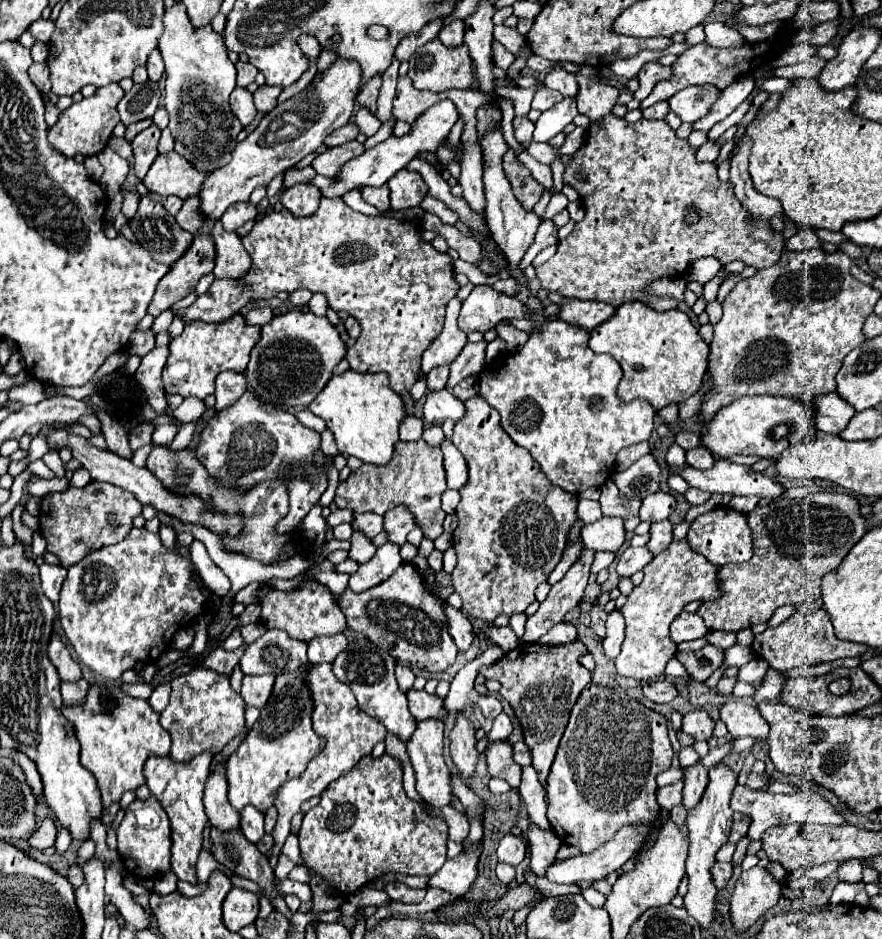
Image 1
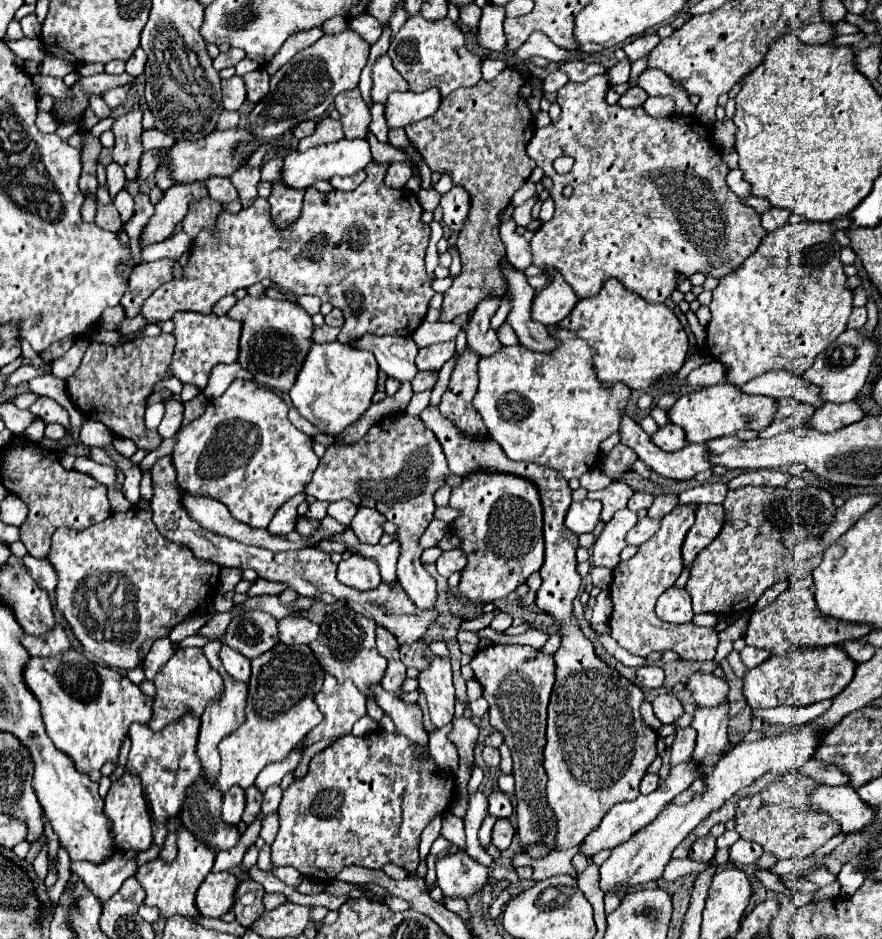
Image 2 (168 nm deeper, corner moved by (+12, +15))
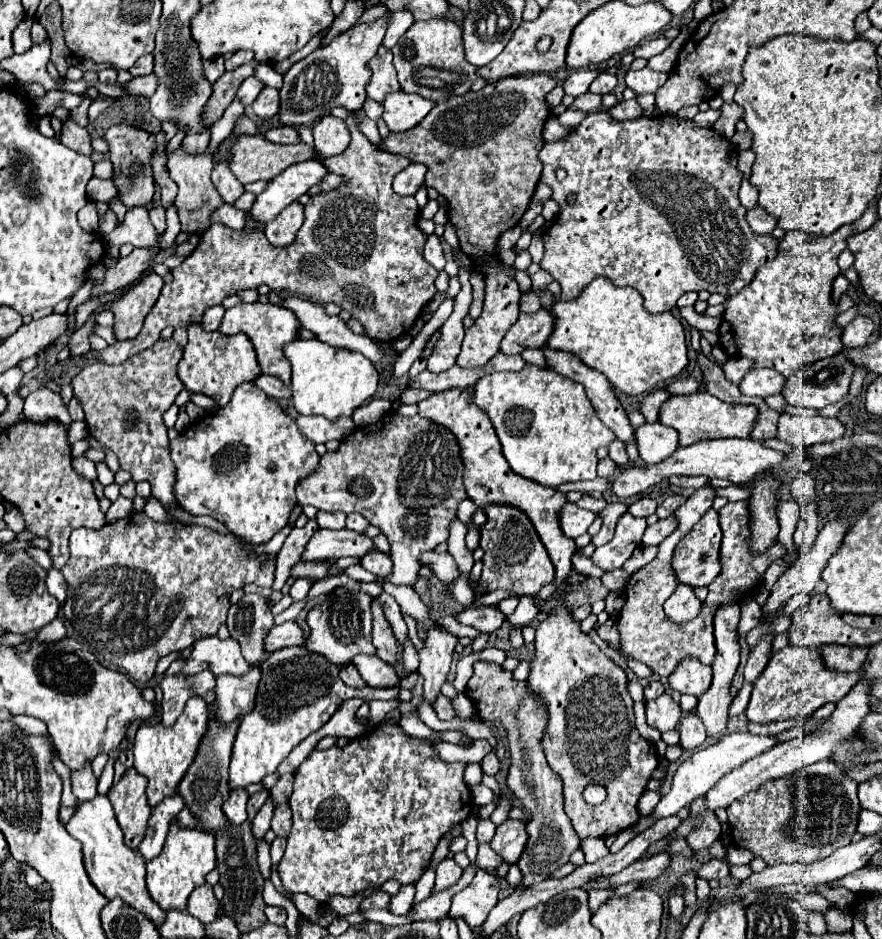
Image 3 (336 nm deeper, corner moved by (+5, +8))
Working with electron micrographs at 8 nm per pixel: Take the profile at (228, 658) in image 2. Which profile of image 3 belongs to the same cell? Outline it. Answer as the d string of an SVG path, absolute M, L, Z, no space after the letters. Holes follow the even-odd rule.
M218 635L200 637L194 643L180 675L196 675L202 671L202 667L208 667L214 677L224 673L244 675L250 669L250 665L242 657L240 645L234 639L220 639Z

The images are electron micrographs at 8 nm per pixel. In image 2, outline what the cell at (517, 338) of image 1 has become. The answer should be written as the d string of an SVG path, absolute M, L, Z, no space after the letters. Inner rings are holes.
M505 322L505 324L497 330L497 336L499 336L501 344L505 344L505 346L513 346L513 344L519 342L519 340L517 340L517 334L515 334L513 328L509 326L509 322Z

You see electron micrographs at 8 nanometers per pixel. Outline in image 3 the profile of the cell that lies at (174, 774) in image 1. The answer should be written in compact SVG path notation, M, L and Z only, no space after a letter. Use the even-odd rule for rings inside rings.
M192 697L188 699L180 719L176 719L172 727L164 727L164 723L156 723L156 725L142 725L138 729L136 739L134 739L134 769L148 779L146 797L148 797L150 807L156 807L162 799L176 793L180 779L184 777L186 769L190 767L198 751L200 739L206 733L208 717L210 717L208 711L210 707L208 703L204 703L204 699Z

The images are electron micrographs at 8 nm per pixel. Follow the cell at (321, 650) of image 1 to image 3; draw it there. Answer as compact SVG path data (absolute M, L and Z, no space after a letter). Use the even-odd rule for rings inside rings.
M286 621L284 625L274 625L272 631L268 631L268 635L264 637L264 647L268 647L268 653L302 643L304 643L302 629L294 621Z

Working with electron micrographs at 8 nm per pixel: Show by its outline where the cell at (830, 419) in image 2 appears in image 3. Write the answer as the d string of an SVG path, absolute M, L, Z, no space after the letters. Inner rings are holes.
M782 413L778 419L778 439L792 447L812 447L816 443L832 441L844 435L844 425L838 419L826 419L822 415L802 417Z

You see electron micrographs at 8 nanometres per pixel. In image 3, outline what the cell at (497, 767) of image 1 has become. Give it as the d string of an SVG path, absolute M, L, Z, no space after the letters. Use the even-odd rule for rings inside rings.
M494 751L488 753L488 755L482 759L480 765L482 765L482 771L484 771L486 775L496 775L498 769L500 769L500 761L498 761L498 757L496 757Z

